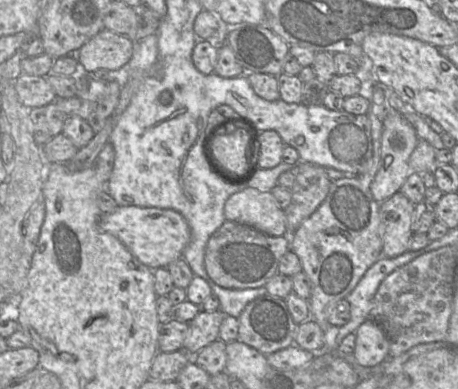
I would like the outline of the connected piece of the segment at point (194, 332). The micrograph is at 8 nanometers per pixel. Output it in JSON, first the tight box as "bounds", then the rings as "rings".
{"bounds":[181,310,229,357],"rings":[[[200,310],[196,317],[188,323],[188,331],[181,350],[193,357],[202,348],[217,340],[220,325],[225,316],[229,315],[221,310],[213,312]]]}

